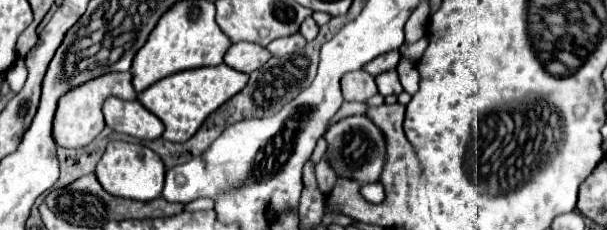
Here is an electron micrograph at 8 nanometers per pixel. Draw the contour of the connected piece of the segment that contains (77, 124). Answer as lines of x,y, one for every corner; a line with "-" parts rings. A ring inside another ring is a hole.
106,73
98,79
92,79
80,87
74,87
66,95
60,97
56,117
54,117
54,141
60,147
84,147
104,129
104,115
102,115
102,103
108,97
120,97
126,101
136,99
136,91
132,87
132,73

